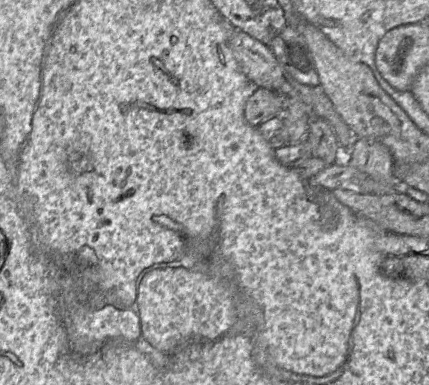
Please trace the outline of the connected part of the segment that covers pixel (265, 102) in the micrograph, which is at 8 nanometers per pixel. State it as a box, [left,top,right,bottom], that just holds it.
[244,88,286,126]

